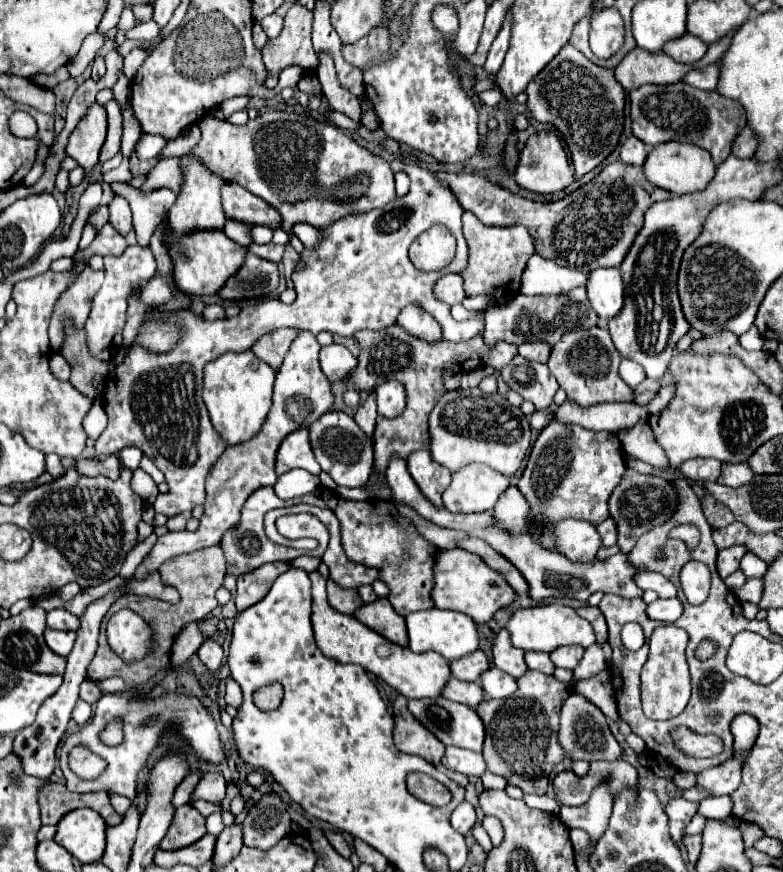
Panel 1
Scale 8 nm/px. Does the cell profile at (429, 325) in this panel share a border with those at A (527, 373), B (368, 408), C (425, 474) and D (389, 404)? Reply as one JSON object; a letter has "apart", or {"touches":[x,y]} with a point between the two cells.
{"A":"apart","B":"apart","C":"apart","D":"apart"}

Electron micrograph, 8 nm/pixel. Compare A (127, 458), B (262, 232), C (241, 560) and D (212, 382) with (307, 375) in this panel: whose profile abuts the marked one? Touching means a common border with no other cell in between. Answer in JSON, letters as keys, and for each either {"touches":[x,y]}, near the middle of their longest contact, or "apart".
{"A":"apart","B":"apart","C":{"touches":[241,509]},"D":{"touches":[264,418]}}

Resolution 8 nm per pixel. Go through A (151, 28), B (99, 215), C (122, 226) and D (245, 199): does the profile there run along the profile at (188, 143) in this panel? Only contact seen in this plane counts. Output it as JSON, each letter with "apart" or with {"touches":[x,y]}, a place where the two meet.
{"A":"apart","B":"apart","C":"apart","D":"apart"}

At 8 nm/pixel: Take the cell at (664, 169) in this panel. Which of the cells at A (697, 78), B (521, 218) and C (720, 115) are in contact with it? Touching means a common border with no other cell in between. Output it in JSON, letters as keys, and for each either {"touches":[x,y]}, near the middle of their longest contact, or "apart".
{"A":"apart","B":{"touches":[655,184]},"C":{"touches":[688,142]}}

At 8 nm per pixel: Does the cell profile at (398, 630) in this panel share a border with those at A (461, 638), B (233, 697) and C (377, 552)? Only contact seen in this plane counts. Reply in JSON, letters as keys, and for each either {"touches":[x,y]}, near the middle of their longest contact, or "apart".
{"A":{"touches":[406,630]},"B":"apart","C":{"touches":[393,607]}}

